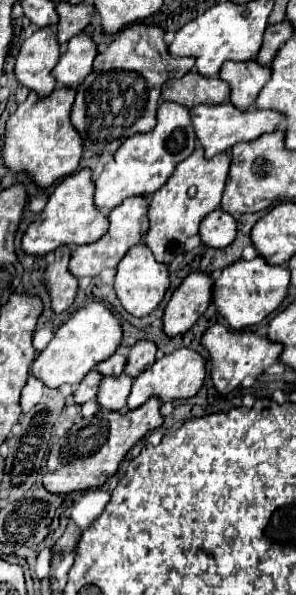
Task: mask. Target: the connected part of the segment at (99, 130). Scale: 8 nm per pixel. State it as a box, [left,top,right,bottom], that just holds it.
[71,22,195,154]

